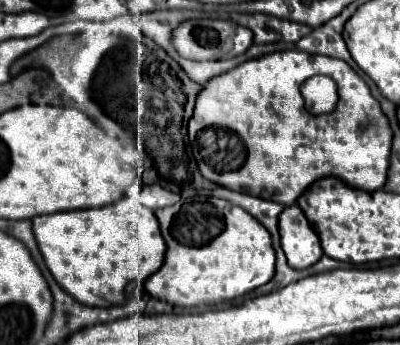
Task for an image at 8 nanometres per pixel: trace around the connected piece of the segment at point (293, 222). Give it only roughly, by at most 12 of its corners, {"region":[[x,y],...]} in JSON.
{"region":[[298,205],[282,211],[280,241],[292,269],[324,255]]}

